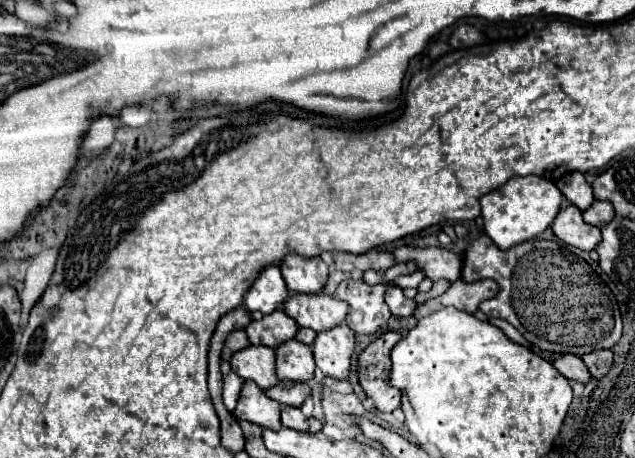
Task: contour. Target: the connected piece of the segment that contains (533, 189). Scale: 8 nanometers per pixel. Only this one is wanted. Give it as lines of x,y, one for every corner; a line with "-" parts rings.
538,175
512,177
508,183
504,183
496,191
490,191
480,199
484,231
500,249
510,249
518,243
524,243
544,233
546,227
550,227
552,221
556,219
560,203
562,203
562,193
552,181

